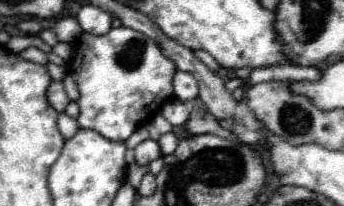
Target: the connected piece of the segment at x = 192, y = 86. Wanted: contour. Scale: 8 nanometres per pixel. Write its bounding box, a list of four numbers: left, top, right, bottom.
[174,72,198,102]

